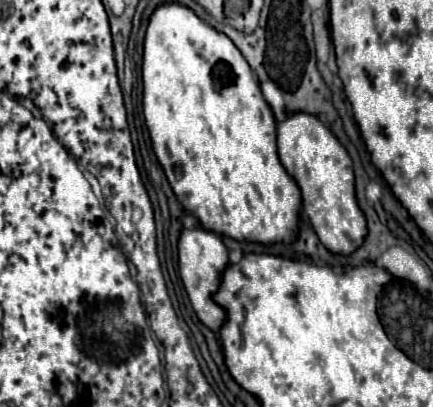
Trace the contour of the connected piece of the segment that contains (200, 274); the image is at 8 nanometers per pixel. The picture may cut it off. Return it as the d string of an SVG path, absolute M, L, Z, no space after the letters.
M200 226L194 230L182 230L180 242L178 242L178 254L180 254L180 276L192 308L196 310L204 326L208 326L212 332L218 332L226 322L226 310L214 302L212 294L218 292L222 282L222 272L228 268L228 250L224 242L220 240L218 234L208 232Z

